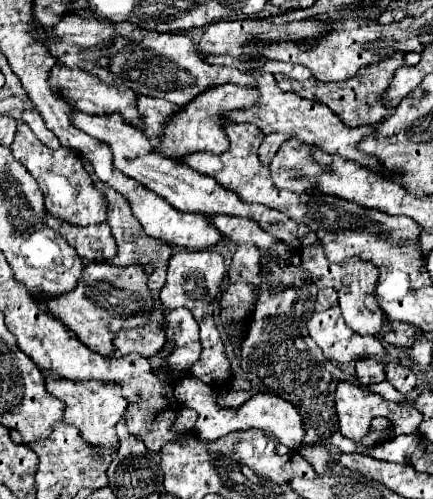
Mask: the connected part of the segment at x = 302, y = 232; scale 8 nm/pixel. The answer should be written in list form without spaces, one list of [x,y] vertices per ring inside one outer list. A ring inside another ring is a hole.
[[[74,110],[70,120],[74,122],[74,126],[94,138],[98,138],[100,142],[106,142],[112,150],[112,160],[114,166],[124,172],[126,176],[138,180],[142,186],[150,188],[152,192],[156,192],[158,196],[162,196],[168,204],[172,204],[176,210],[180,212],[192,212],[192,214],[202,214],[202,216],[214,216],[214,214],[228,214],[228,216],[240,216],[240,218],[252,218],[256,220],[268,234],[272,234],[274,238],[282,240],[284,244],[292,244],[292,242],[304,242],[310,228],[304,224],[296,224],[294,220],[290,220],[286,214],[266,208],[262,204],[248,204],[238,200],[238,194],[232,194],[230,190],[226,190],[224,186],[220,186],[214,178],[198,174],[196,170],[192,170],[190,166],[182,164],[182,162],[174,162],[170,158],[162,158],[162,154],[156,154],[152,150],[152,142],[142,134],[140,128],[128,124],[118,112],[114,114],[84,114],[80,110]]]

